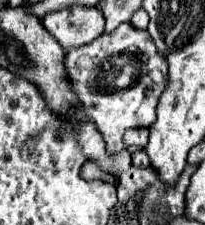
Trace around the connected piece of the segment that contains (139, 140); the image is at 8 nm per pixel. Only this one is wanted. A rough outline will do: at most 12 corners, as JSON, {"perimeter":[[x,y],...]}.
{"perimeter":[[134,128],[125,132],[125,147],[145,148],[148,128]]}

